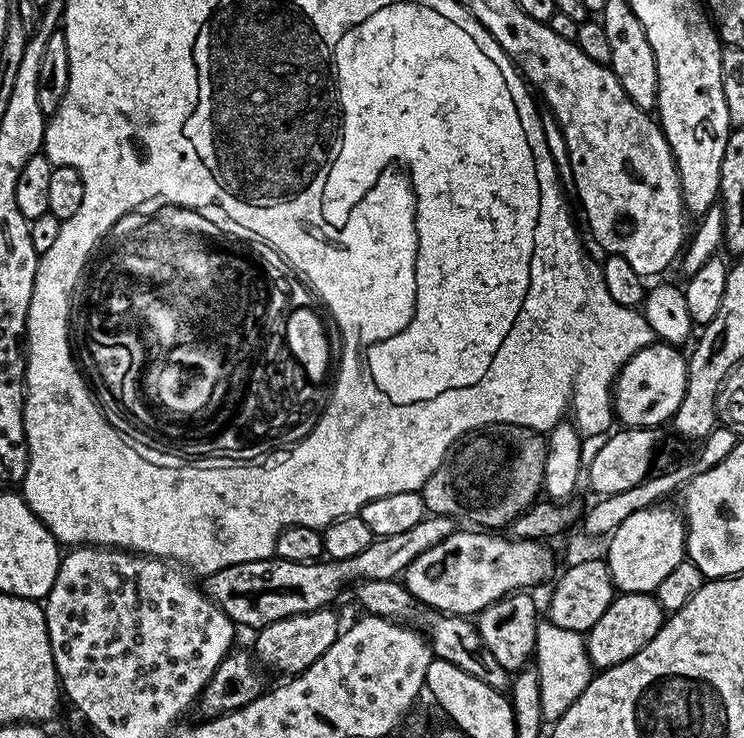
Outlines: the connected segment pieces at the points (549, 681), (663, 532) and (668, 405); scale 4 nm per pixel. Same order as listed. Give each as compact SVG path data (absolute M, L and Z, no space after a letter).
M540 622L536 625L536 651L534 666L540 679L540 705L545 721L555 722L570 710L570 706L586 690L591 682L594 669L588 656L585 633L560 628L551 622Z
M668 506L638 510L611 533L607 541L606 559L612 583L621 593L655 593L658 582L662 582L662 578L666 578L666 574L670 574L670 570L674 570L674 566L686 558L686 537L681 513L671 512L664 507Z
M655 342L640 349L623 365L614 383L614 416L625 428L667 425L675 416L686 390L688 361L679 347Z

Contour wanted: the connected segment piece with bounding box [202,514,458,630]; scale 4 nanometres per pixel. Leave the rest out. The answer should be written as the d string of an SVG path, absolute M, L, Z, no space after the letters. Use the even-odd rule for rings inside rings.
M425 515L418 526L403 531L402 534L390 534L373 539L362 554L345 560L321 558L307 564L306 562L286 562L279 558L238 562L213 572L203 581L202 587L218 607L226 613L233 624L241 629L265 628L270 622L290 618L294 614L306 614L319 608L329 607L332 599L353 582L370 579L396 580L418 554L422 554L437 545L442 538L457 531L458 524L451 516Z

